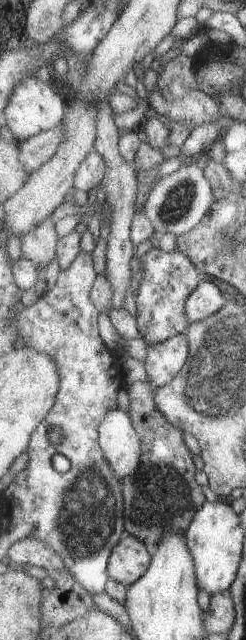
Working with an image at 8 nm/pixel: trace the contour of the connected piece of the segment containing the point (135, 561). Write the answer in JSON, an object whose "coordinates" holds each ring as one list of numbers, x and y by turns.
{"coordinates":[[125,533,111,554,110,578,128,588,146,574,152,561,153,554,149,551,147,543,134,535]]}

